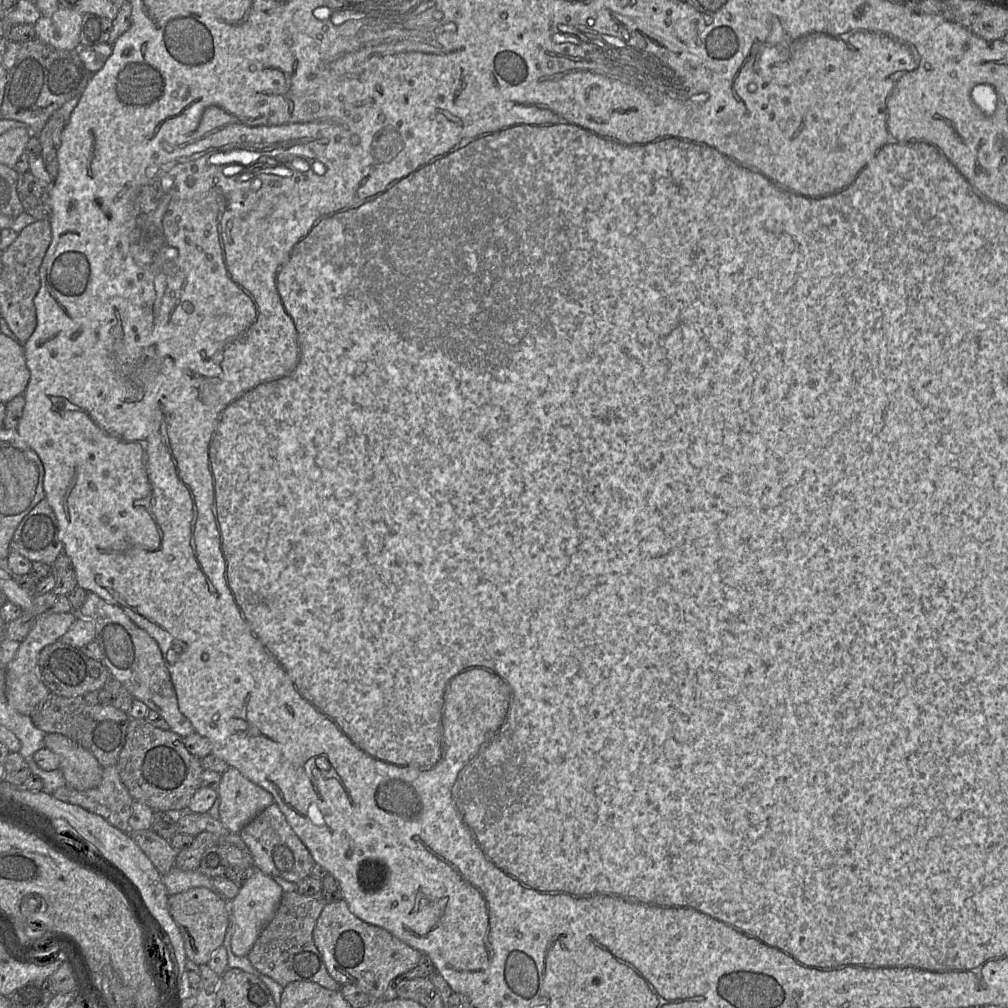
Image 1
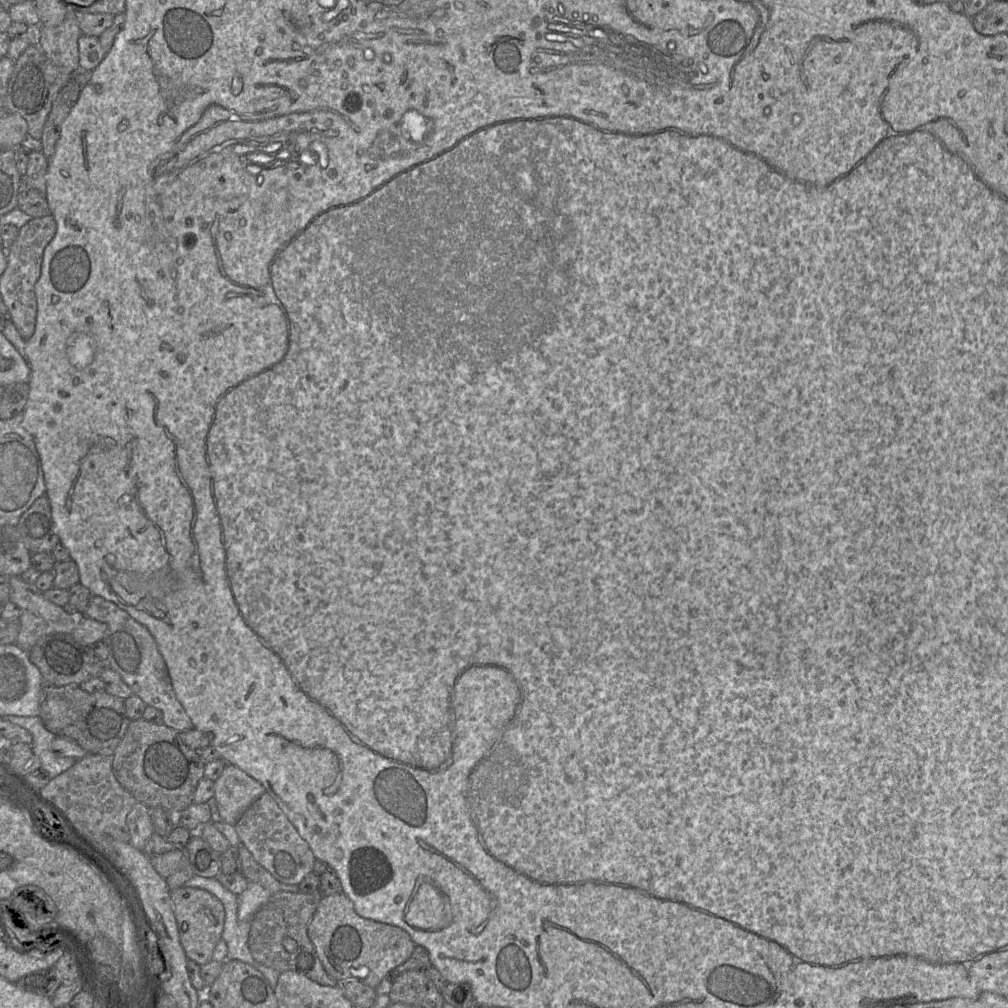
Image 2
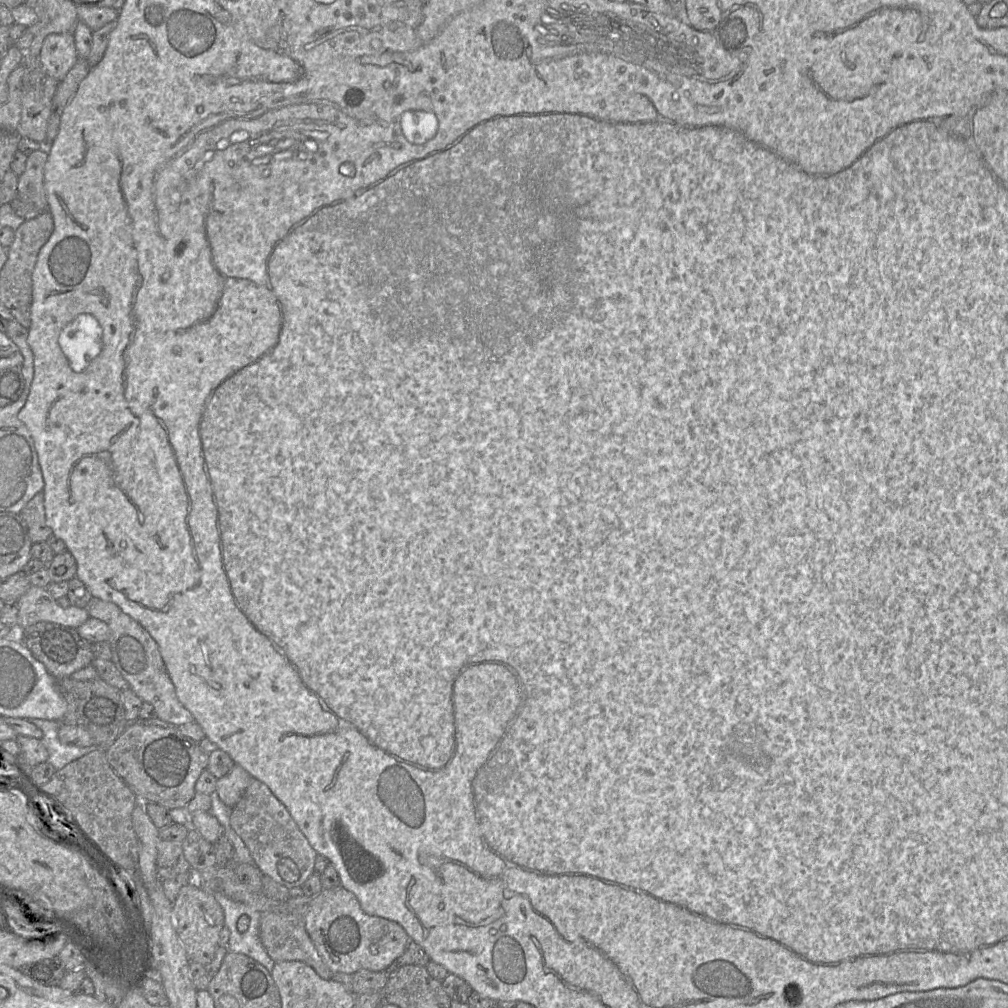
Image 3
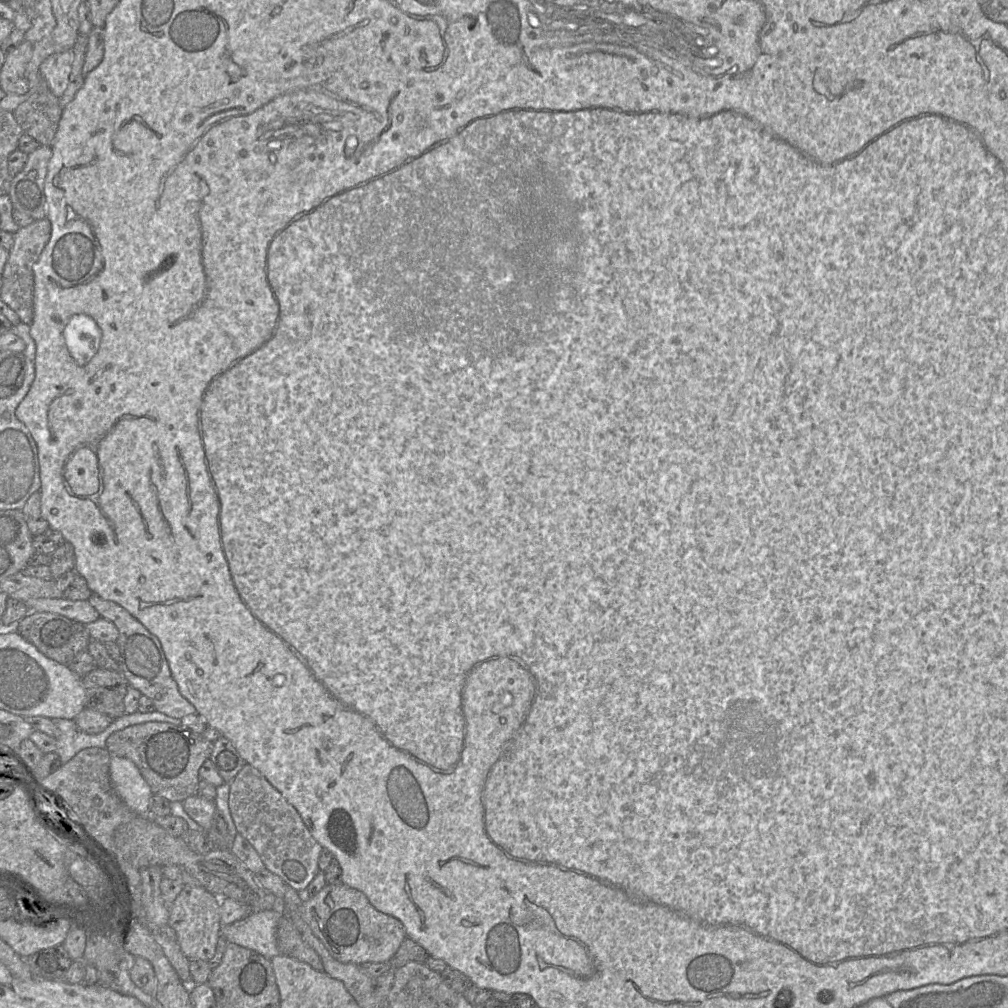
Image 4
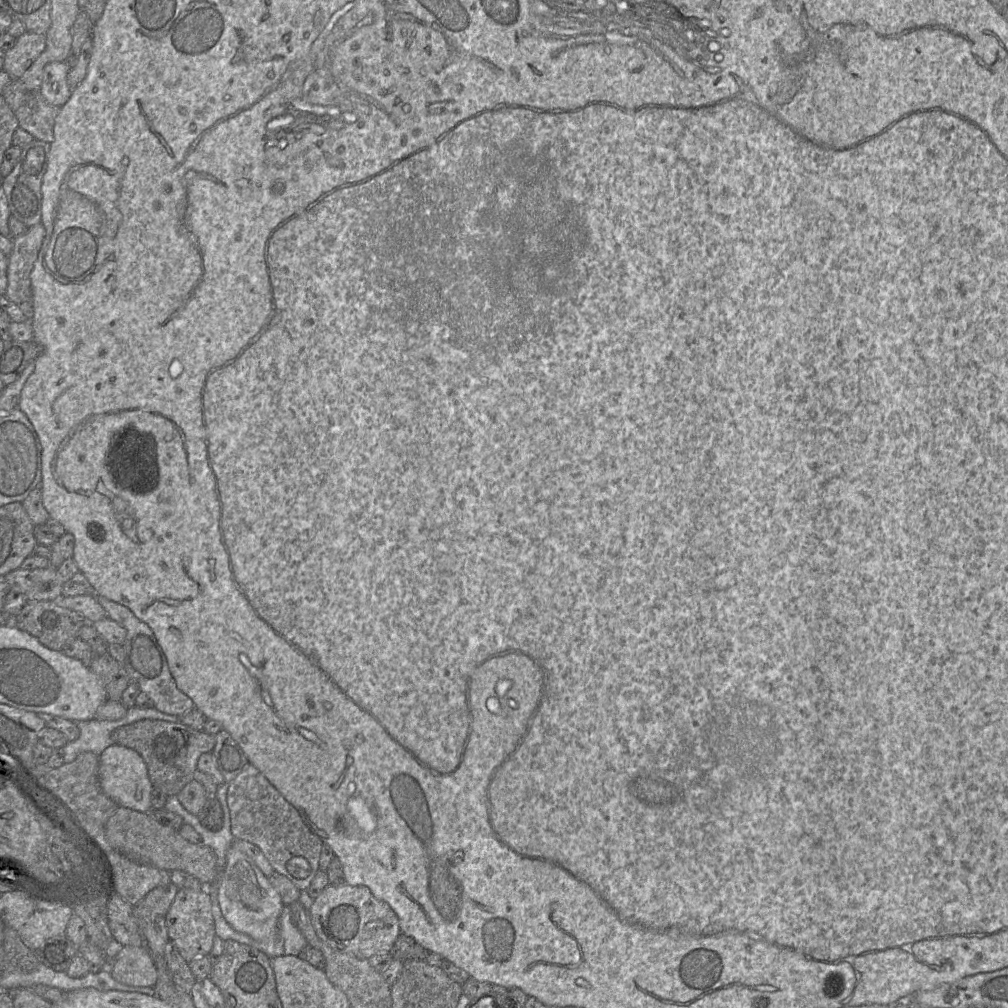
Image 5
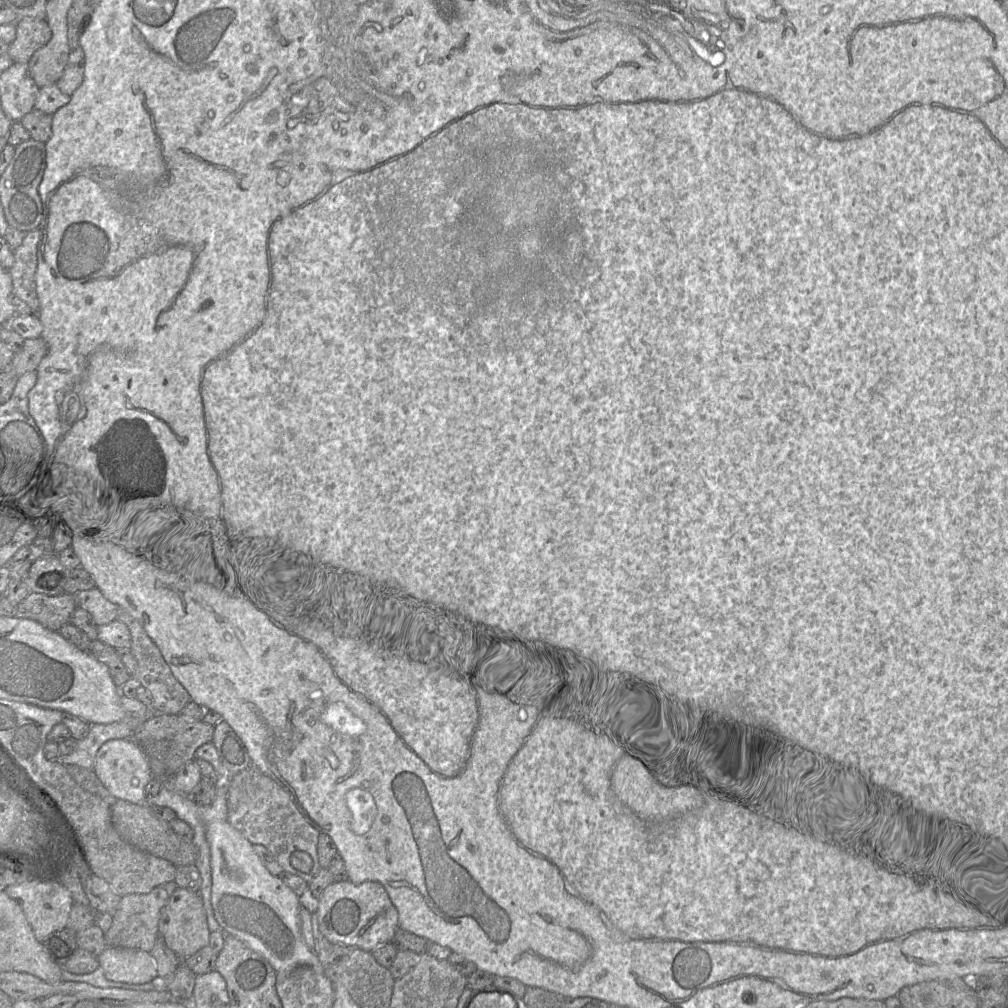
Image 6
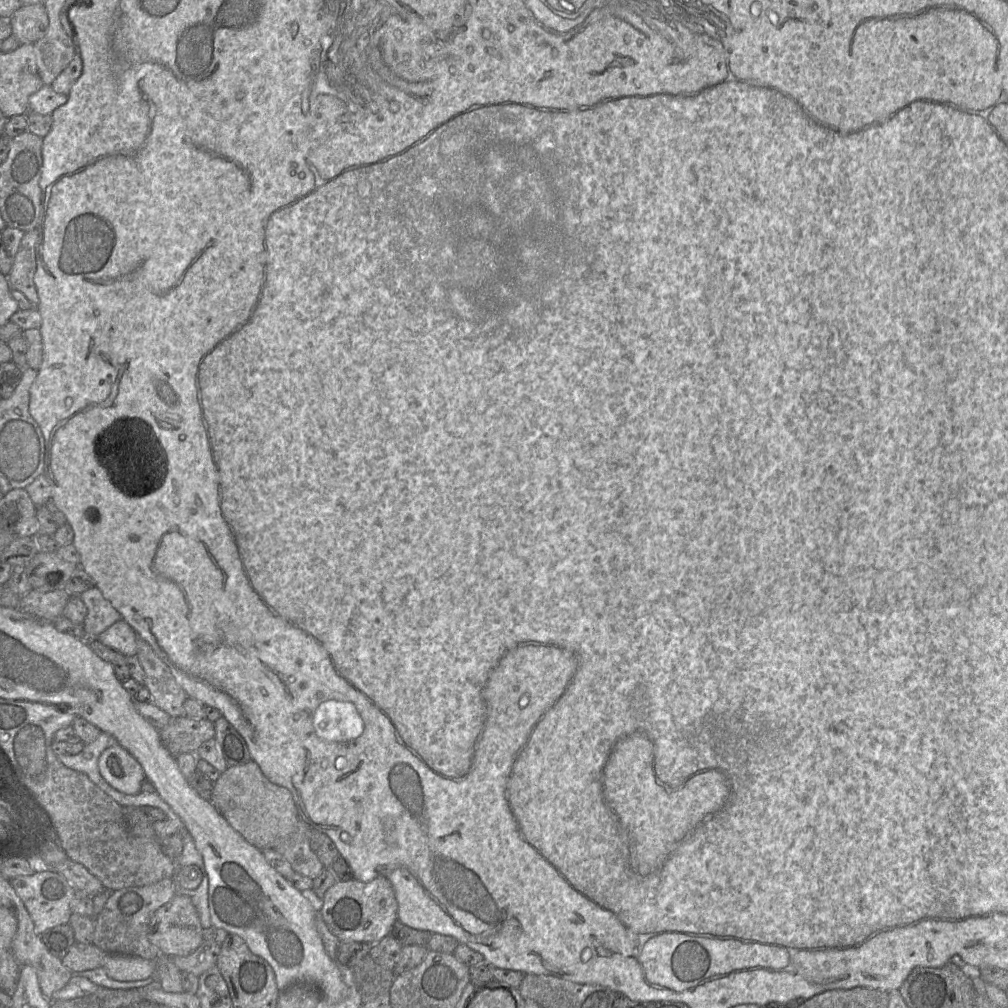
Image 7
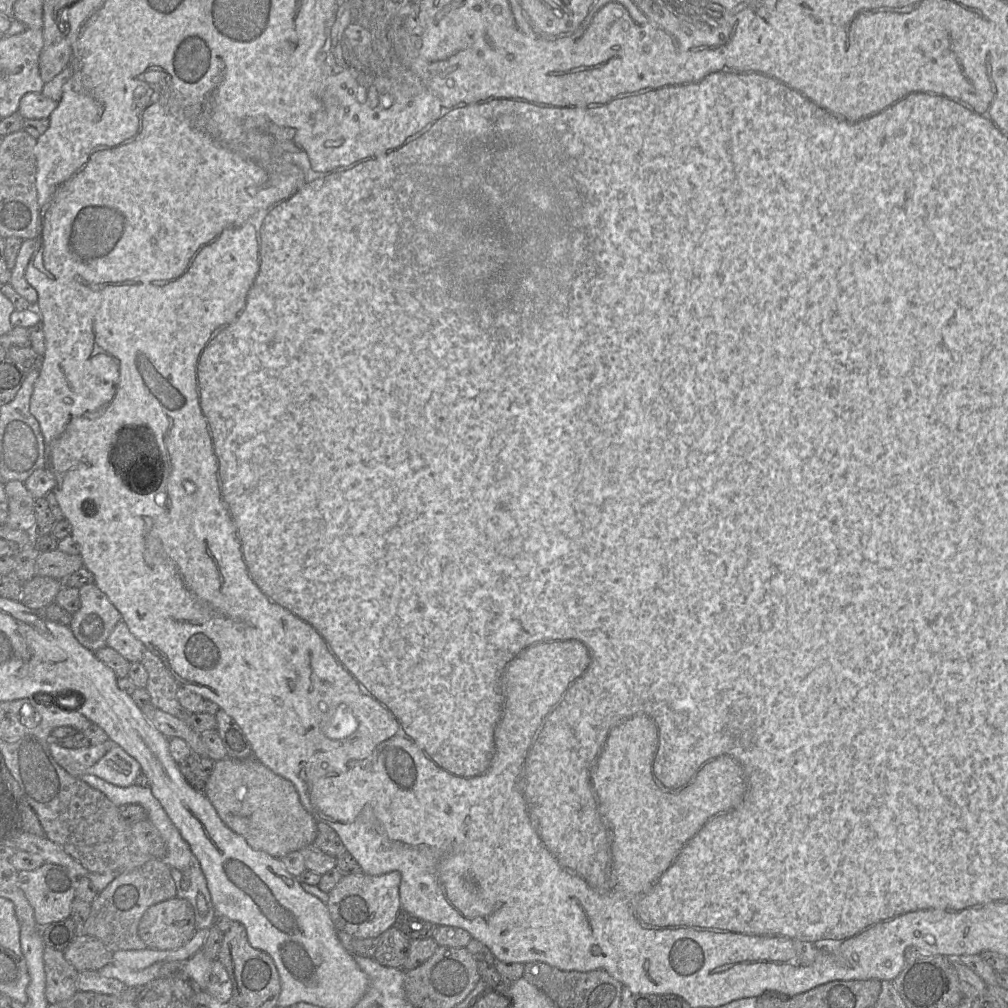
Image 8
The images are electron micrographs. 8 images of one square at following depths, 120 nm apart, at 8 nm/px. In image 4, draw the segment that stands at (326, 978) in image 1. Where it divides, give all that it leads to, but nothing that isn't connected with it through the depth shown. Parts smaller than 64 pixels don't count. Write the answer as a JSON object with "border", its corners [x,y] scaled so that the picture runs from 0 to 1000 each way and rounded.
{"border":[[[282,909],[276,917],[275,936],[278,946],[304,954],[313,962],[321,962],[315,945],[302,934],[290,914]]]}

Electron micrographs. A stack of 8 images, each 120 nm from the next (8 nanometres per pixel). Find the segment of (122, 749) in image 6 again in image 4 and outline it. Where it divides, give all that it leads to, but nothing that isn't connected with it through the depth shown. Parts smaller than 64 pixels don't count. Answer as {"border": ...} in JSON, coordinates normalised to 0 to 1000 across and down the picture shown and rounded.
{"border":[[[109,752],[109,774],[113,785],[135,809],[149,809],[151,786],[136,760],[128,753]]]}

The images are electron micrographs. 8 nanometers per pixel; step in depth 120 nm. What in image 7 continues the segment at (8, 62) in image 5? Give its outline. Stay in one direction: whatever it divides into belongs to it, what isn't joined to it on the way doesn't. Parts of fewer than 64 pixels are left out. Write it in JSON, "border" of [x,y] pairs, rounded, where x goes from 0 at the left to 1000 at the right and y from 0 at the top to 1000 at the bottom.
{"border":[[[44,4],[22,5],[8,21],[20,44],[34,44],[44,37],[49,25]]]}

